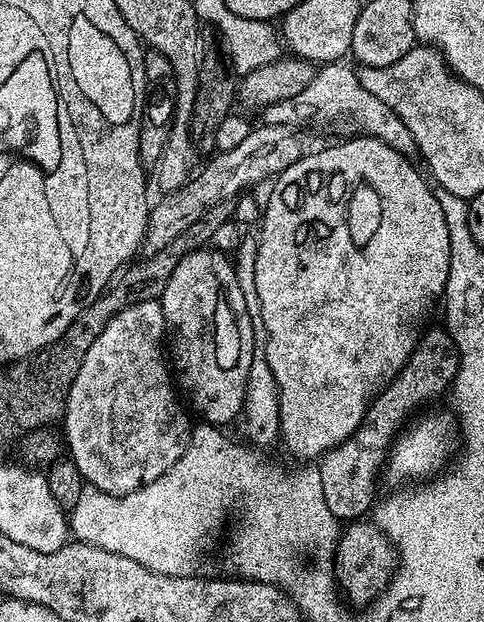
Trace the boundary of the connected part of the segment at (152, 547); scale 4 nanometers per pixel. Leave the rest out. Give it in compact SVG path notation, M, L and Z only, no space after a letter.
M199 424L191 431L191 439L185 448L185 452L181 456L181 460L177 460L177 464L173 464L173 468L169 468L169 472L165 472L165 476L157 476L157 480L153 480L153 484L149 484L145 488L141 488L137 492L129 492L122 494L120 498L112 494L101 492L97 488L84 485L81 496L77 499L75 507L69 510L69 530L76 542L87 542L90 546L101 548L105 552L113 552L117 556L127 556L133 560L137 560L137 564L141 564L145 568L149 568L158 574L172 574L174 578L191 576L196 573L195 566L199 566L203 562L203 553L207 550L207 545L211 542L211 537L222 528L227 522L227 517L231 517L235 521L235 527L231 530L231 543L227 546L227 558L231 561L231 566L238 577L249 582L264 582L265 584L273 584L278 586L280 590L290 591L291 585L298 580L299 574L307 573L313 581L319 586L332 585L333 582L333 559L335 557L335 546L339 542L341 533L341 522L333 516L333 512L329 512L329 508L325 504L325 492L321 492L321 476L318 469L309 467L307 464L299 464L296 470L286 470L283 466L278 466L275 462L270 462L267 458L262 458L255 450L250 450L247 446L238 446L235 442L230 442L223 435L222 429L216 428L210 424Z

